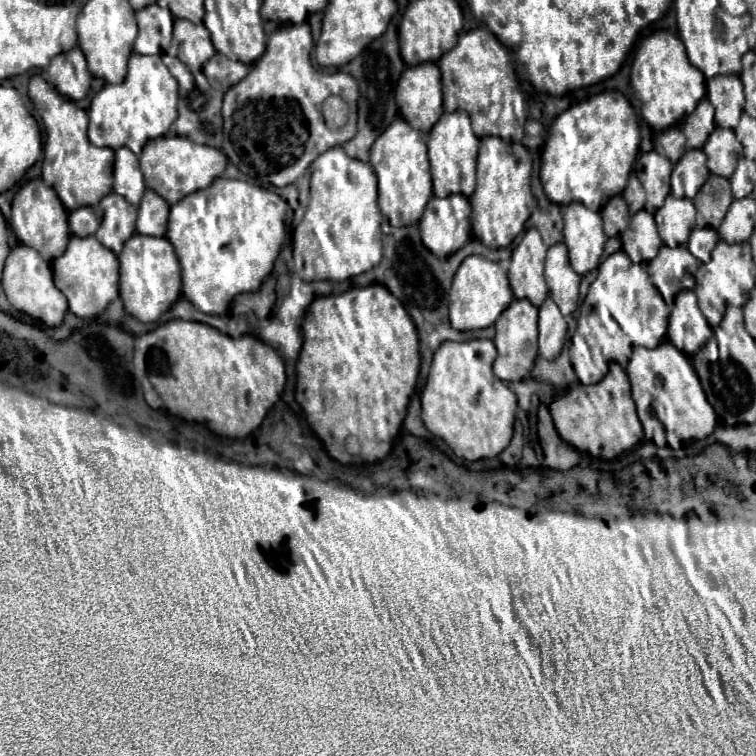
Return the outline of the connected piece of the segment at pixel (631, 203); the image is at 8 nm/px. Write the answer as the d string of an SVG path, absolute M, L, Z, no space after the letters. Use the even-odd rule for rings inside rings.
M632 173L630 175L630 181L628 181L628 185L626 185L626 189L624 189L624 193L622 193L622 197L626 199L626 203L628 203L628 209L630 209L630 213L634 215L634 213L638 213L640 209L644 209L644 191L642 191L642 185L640 185L640 181L636 179L636 175Z

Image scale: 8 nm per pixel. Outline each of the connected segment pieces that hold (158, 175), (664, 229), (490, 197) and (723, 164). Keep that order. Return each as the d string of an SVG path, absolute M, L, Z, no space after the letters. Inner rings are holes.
M158 137L152 139L140 153L140 169L146 181L146 187L158 191L170 205L178 203L182 197L206 189L216 177L226 169L226 155L220 149L192 143L186 137Z
M668 195L654 217L662 241L668 247L678 247L688 241L688 235L696 225L696 207L690 199L676 199L674 195Z
M482 137L477 155L476 191L470 196L470 223L474 237L486 247L508 247L524 229L536 206L531 192L532 157L522 143L508 143L500 137Z
M716 127L710 139L704 145L704 151L708 155L708 169L714 175L730 177L736 169L736 163L742 153L742 145L736 139L732 129L722 129Z

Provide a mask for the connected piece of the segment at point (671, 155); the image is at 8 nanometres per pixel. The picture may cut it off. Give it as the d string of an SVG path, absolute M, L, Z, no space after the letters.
M670 127L656 137L656 151L670 159L670 163L678 163L678 159L686 151L686 137L682 135L680 129Z

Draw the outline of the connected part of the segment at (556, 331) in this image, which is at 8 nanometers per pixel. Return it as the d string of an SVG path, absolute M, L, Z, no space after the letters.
M550 297L540 307L538 329L540 329L540 357L556 359L562 351L568 325L558 305Z

